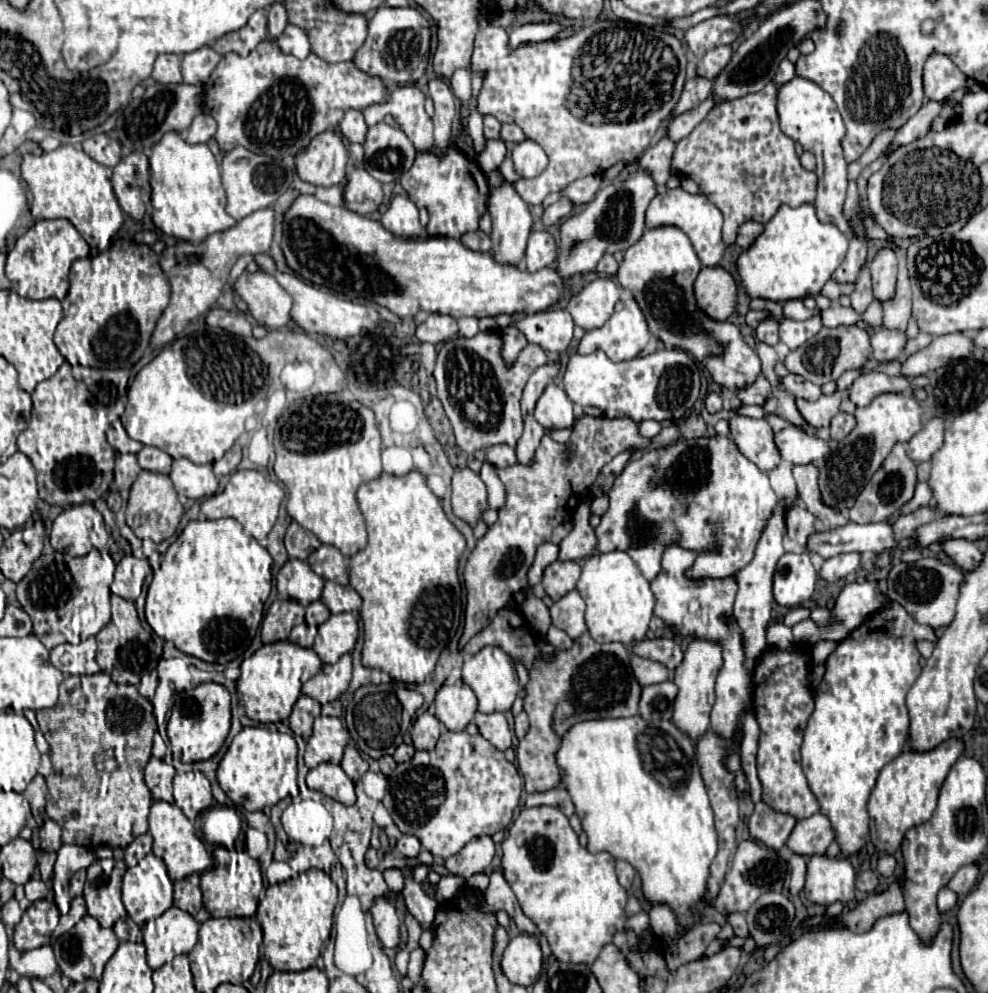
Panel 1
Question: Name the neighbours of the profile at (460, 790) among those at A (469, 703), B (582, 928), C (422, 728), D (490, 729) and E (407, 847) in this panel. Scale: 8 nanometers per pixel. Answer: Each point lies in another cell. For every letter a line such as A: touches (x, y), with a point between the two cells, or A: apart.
A: touches (453, 731)
B: touches (511, 822)
C: touches (435, 744)
D: touches (490, 743)
E: touches (414, 836)

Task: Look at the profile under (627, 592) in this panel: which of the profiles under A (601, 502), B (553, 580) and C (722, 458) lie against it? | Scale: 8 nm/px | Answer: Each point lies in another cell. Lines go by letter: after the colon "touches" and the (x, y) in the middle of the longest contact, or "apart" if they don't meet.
A: apart
B: touches (579, 576)
C: touches (630, 558)

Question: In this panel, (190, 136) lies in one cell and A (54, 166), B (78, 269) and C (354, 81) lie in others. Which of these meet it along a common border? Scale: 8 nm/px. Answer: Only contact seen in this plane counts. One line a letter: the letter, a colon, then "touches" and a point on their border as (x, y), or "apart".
A: apart
B: apart
C: touches (215, 123)

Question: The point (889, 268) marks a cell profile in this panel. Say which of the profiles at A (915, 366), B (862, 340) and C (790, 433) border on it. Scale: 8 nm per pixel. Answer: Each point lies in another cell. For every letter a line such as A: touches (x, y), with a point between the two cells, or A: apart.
A: apart
B: apart
C: apart

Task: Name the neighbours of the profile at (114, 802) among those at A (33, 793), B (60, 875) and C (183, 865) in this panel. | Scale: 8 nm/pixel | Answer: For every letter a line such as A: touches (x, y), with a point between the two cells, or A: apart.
A: touches (45, 798)
B: touches (79, 844)
C: touches (148, 815)

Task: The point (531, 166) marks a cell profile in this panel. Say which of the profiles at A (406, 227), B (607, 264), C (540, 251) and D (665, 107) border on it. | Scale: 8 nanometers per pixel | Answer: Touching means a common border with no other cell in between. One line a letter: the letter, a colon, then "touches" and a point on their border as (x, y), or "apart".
A: apart
B: apart
C: apart
D: touches (546, 156)

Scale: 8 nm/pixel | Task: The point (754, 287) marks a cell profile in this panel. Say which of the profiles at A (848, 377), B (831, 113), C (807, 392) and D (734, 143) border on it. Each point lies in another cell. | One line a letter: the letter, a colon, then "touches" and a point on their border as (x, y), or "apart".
A: apart
B: touches (830, 221)
C: apart
D: touches (790, 206)

